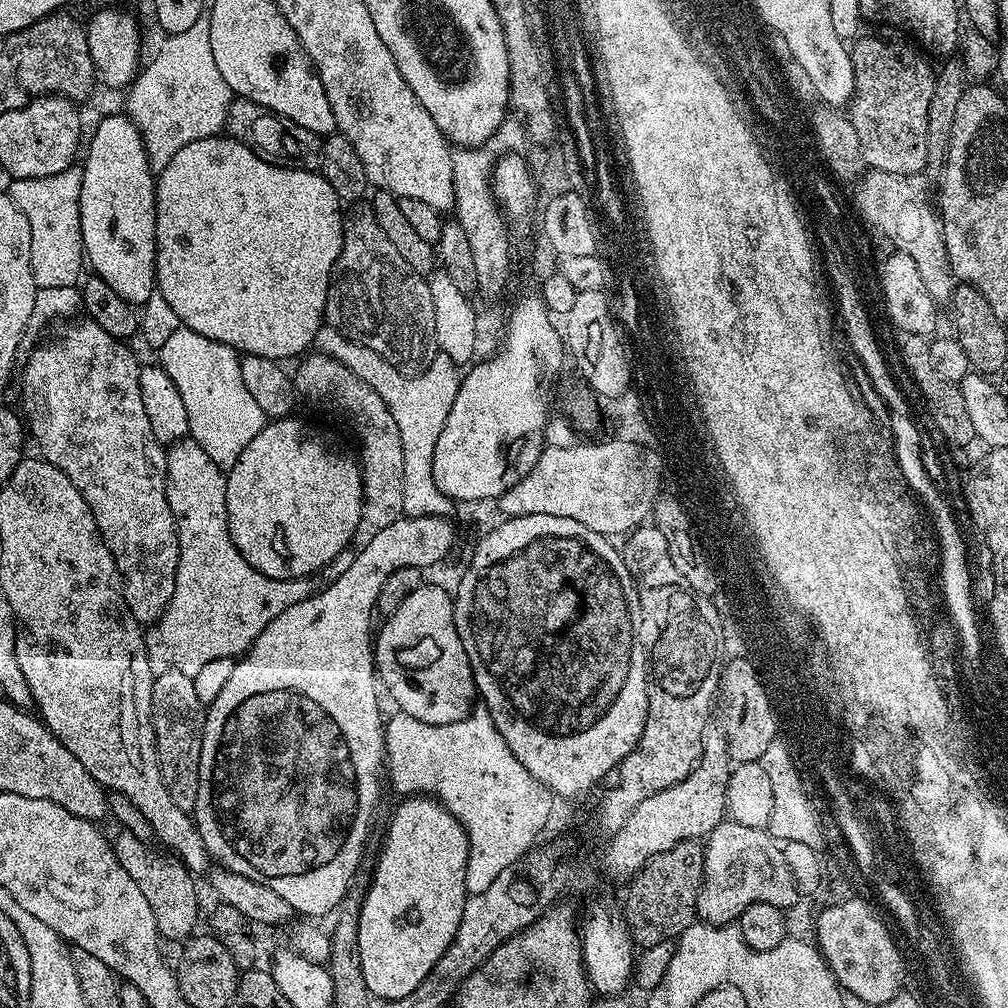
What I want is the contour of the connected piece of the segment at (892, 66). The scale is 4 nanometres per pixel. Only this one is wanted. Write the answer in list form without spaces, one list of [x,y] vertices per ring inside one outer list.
[[[868,36],[859,37],[850,48],[854,66],[855,92],[848,106],[848,117],[857,131],[865,165],[873,171],[912,177],[927,167],[929,106],[936,88],[934,68],[924,60],[923,53],[915,46]]]

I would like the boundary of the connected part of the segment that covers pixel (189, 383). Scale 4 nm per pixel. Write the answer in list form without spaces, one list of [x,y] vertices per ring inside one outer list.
[[[181,326],[171,334],[166,344],[158,349],[158,356],[160,367],[166,370],[166,374],[170,374],[170,382],[174,382],[174,386],[178,386],[178,394],[182,394],[188,419],[188,436],[198,442],[198,446],[202,446],[206,454],[210,454],[210,462],[225,470],[232,468],[234,462],[238,462],[238,454],[242,454],[242,450],[246,450],[250,442],[254,442],[254,438],[266,423],[262,406],[254,402],[250,390],[246,390],[246,382],[242,382],[240,356],[236,349]]]

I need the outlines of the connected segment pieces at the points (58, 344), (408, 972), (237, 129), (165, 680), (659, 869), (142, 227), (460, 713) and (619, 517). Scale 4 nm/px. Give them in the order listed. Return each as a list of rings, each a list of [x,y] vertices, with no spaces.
[[[68,318],[63,322],[53,323],[47,329],[43,339],[32,349],[32,353],[23,361],[24,404],[28,407],[26,420],[30,425],[31,435],[32,432],[36,435],[36,444],[40,447],[39,455],[54,466],[61,468],[70,478],[70,482],[74,482],[74,486],[78,486],[78,494],[82,494],[82,498],[86,498],[86,506],[90,506],[90,510],[94,514],[94,522],[100,532],[100,537],[104,540],[104,545],[108,547],[116,563],[120,594],[123,596],[130,614],[141,626],[151,626],[160,619],[174,594],[174,578],[178,570],[178,550],[180,549],[174,514],[170,510],[170,502],[166,502],[166,462],[168,461],[166,448],[154,438],[154,430],[150,430],[150,418],[146,414],[146,406],[142,406],[141,361],[136,361],[135,354],[128,349],[129,345],[125,341],[116,340],[110,334],[106,334],[106,330],[102,330],[102,326],[98,326],[87,318],[76,319]]]
[[[412,794],[401,800],[404,801],[397,806],[388,824],[372,881],[366,884],[358,922],[362,978],[366,978],[369,993],[380,1002],[406,998],[406,994],[413,992],[418,982],[434,970],[434,962],[446,954],[446,946],[450,946],[458,922],[462,922],[464,903],[470,895],[470,881],[466,874],[468,835],[458,818],[445,810],[439,800],[423,794]]]
[[[233,99],[228,111],[226,132],[231,139],[242,142],[263,160],[271,160],[283,168],[319,169],[321,137],[253,100]]]
[[[166,670],[166,674],[153,679],[152,725],[156,735],[160,783],[166,786],[172,801],[187,813],[195,809],[198,798],[205,719],[206,705],[198,700],[192,677],[178,670]]]
[[[687,840],[654,854],[638,869],[627,885],[628,897],[624,900],[622,915],[632,942],[641,949],[656,943],[675,941],[697,919],[698,890],[704,877],[704,844]]]
[[[127,115],[108,116],[105,120],[100,120],[96,124],[96,129],[92,132],[92,141],[87,141],[86,152],[88,157],[82,160],[82,171],[80,174],[80,229],[82,230],[82,242],[84,243],[84,254],[86,264],[95,275],[102,278],[113,290],[126,302],[133,306],[143,306],[150,298],[152,291],[156,290],[156,176],[152,164],[148,161],[146,146],[142,134],[136,129],[136,124],[128,119]]]
[[[428,582],[421,583],[418,590],[414,590],[402,601],[398,607],[391,609],[388,621],[384,625],[379,625],[378,631],[374,636],[374,659],[376,662],[376,671],[378,673],[379,683],[388,691],[390,699],[396,703],[395,707],[401,712],[410,714],[416,720],[422,722],[430,722],[431,724],[449,724],[450,722],[458,722],[462,718],[466,718],[471,714],[474,705],[478,700],[478,693],[476,691],[476,683],[472,677],[472,667],[470,666],[470,658],[466,654],[466,650],[462,646],[462,638],[458,638],[458,630],[456,629],[456,619],[454,618],[454,600],[444,588],[435,588],[434,585]]]
[[[619,438],[604,440],[601,444],[577,442],[569,448],[545,447],[536,465],[499,496],[498,504],[505,517],[554,514],[554,518],[574,518],[574,522],[582,522],[582,526],[609,538],[623,537],[651,517],[652,505],[656,503],[656,497],[661,495],[660,475],[664,468],[655,450],[655,447],[644,447]]]

